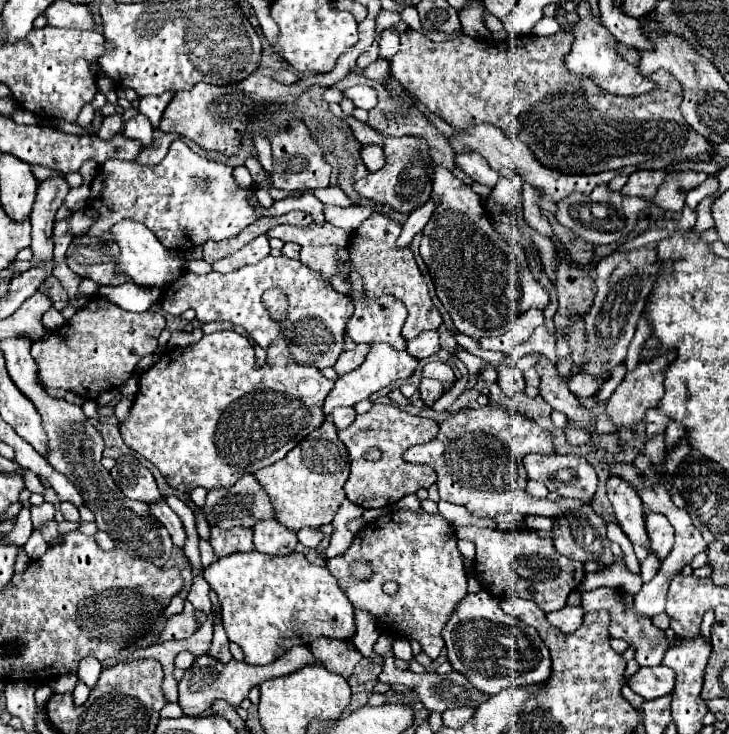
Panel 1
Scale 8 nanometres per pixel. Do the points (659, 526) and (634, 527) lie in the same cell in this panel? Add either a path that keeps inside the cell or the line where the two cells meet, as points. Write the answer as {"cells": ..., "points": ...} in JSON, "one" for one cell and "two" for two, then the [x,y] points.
{"cells":"two","points":[[646,513],[646,530],[648,531],[648,536],[651,542],[651,551],[654,551],[654,555]]}

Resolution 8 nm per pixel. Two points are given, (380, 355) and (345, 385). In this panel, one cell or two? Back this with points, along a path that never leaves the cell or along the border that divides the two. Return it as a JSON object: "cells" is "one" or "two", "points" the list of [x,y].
{"cells":"one","points":[[370,380]]}

